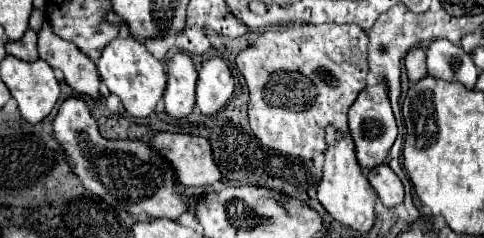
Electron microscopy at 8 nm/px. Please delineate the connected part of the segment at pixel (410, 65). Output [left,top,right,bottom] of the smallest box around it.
[405,48,427,82]

